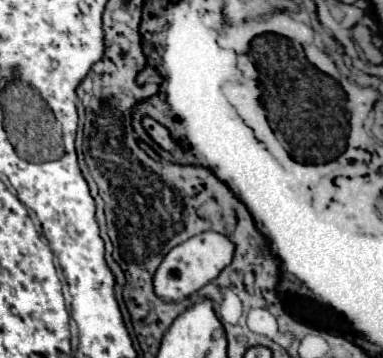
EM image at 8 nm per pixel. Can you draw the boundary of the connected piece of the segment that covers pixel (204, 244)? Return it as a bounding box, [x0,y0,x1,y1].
[155,231,235,299]

